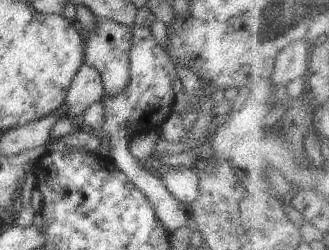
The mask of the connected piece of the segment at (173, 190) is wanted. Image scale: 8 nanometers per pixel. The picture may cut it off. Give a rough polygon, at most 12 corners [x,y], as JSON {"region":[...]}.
{"region":[[170,167],[161,176],[166,189],[181,202],[200,193],[201,167]]}

